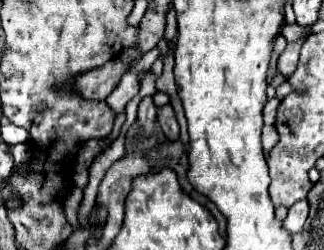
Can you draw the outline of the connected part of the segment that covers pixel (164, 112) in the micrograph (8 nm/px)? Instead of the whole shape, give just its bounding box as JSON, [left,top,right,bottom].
[157,104,179,140]

